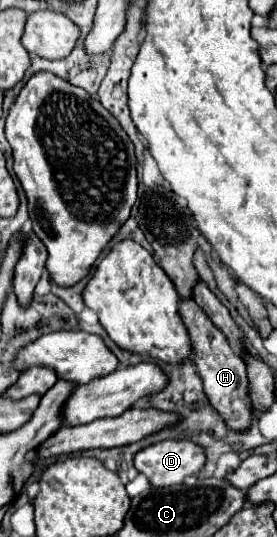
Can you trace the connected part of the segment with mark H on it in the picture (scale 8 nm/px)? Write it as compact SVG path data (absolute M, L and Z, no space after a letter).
M192 299L180 301L178 313L188 331L188 337L192 343L192 359L204 381L206 397L210 399L212 407L220 415L224 415L224 419L228 421L228 425L232 425L232 429L244 429L244 425L248 425L248 417L252 417L252 405L248 401L246 365L242 357L230 349L224 333L208 319L208 315Z

